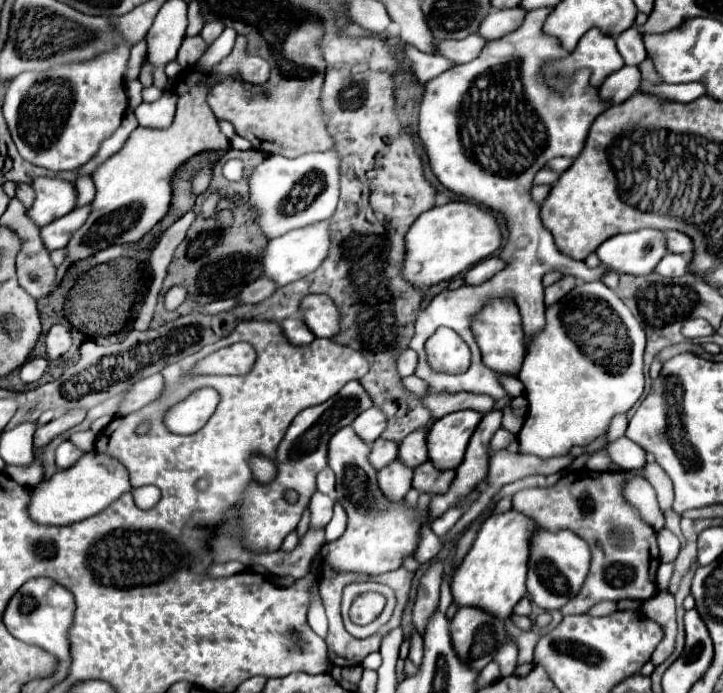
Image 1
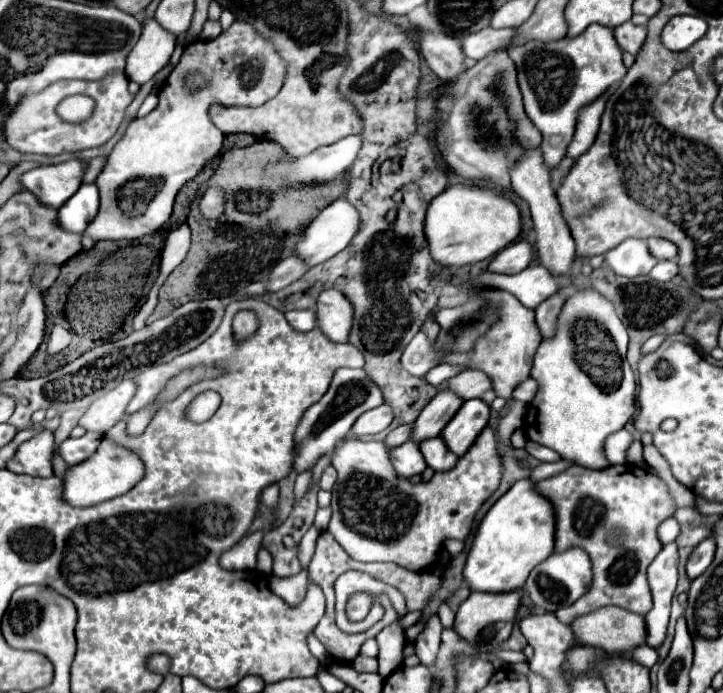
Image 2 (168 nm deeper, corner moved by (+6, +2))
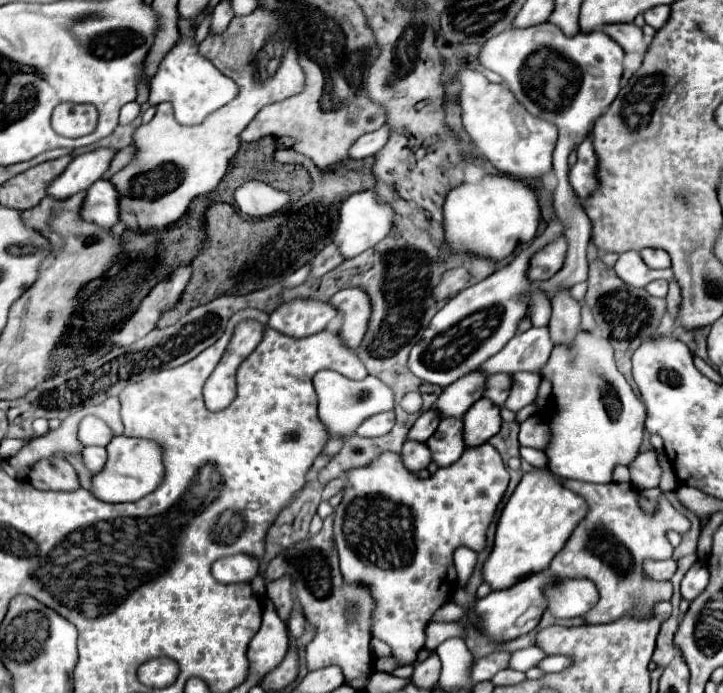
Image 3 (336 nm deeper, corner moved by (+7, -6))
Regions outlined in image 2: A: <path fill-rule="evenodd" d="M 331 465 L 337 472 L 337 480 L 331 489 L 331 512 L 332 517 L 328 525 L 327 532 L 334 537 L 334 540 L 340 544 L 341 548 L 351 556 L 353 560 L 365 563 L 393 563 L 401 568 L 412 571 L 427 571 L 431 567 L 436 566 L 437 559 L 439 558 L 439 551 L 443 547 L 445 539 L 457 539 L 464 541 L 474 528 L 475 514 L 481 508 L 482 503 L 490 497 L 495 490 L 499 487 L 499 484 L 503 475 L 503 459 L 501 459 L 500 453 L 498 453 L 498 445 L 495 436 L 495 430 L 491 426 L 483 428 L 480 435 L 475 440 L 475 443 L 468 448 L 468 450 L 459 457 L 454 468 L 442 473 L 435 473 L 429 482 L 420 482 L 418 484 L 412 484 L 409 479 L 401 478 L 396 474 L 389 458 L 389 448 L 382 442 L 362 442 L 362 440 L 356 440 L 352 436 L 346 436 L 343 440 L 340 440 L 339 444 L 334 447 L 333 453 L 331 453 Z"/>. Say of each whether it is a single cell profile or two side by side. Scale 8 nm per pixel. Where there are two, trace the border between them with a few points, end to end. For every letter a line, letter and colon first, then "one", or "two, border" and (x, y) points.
A: one

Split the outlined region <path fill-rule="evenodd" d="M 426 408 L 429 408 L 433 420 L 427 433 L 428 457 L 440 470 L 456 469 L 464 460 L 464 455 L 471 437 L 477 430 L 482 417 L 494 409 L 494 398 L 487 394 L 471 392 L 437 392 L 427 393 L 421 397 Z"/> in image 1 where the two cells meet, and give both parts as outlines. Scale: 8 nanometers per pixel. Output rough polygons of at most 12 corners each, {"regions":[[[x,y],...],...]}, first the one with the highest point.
{"regions":[[[464,391],[421,397],[433,421],[467,409],[485,415],[495,405],[487,394]],[[482,412],[433,421],[428,457],[440,470],[464,460]]]}

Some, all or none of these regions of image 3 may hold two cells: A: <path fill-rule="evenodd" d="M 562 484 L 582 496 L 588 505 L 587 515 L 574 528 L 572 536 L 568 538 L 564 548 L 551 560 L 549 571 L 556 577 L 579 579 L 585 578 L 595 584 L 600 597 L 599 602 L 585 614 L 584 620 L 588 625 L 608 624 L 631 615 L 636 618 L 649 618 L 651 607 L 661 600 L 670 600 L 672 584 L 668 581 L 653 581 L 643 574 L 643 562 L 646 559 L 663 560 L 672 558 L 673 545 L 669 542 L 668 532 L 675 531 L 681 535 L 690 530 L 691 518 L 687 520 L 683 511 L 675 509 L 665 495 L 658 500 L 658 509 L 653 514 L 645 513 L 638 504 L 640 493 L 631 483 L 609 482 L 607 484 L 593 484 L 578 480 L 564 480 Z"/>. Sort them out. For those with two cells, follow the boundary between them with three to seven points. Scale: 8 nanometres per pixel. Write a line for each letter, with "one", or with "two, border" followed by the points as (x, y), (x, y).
A: one

